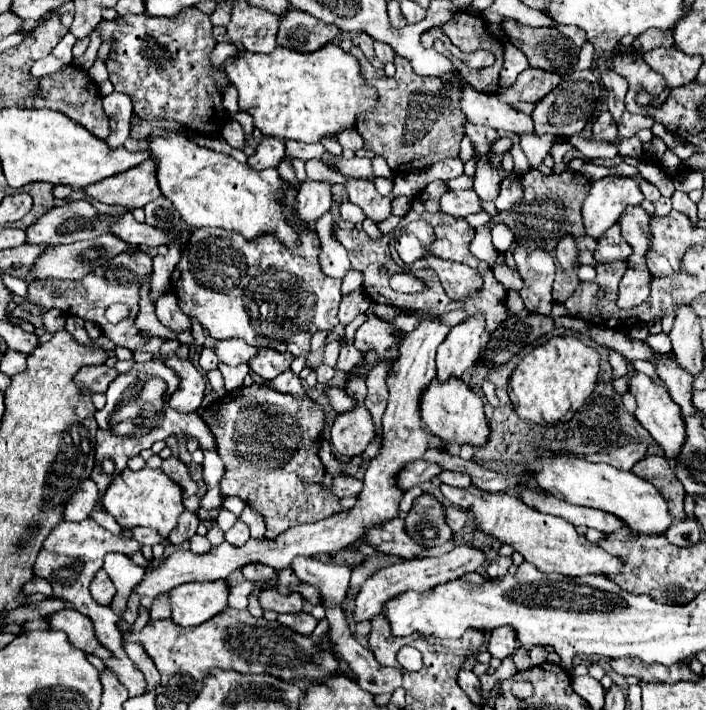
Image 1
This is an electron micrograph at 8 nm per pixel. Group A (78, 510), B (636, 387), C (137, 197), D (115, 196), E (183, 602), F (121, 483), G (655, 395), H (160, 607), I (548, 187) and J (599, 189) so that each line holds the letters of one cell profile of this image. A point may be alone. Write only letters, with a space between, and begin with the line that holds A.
A
B G
C D
E
F
H
I
J

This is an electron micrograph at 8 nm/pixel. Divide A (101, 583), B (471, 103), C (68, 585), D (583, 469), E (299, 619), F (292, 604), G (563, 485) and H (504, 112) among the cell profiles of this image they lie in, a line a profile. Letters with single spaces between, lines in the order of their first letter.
A
B H
C
D G
E
F

